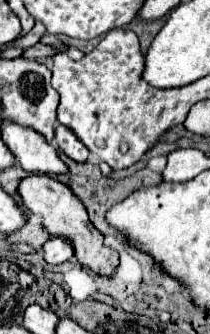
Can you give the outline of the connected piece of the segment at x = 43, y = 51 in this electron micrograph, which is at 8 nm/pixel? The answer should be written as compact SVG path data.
M41 42L31 46L31 48L27 48L25 54L23 54L23 58L35 58L35 60L39 60L39 58L53 58L53 56L55 56L53 48L47 46L47 44L41 44Z

